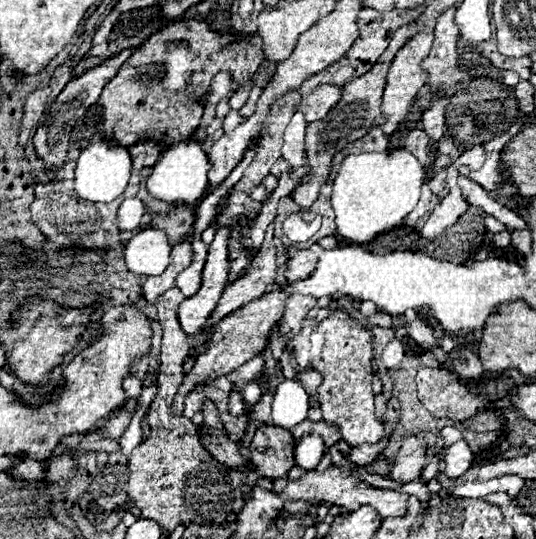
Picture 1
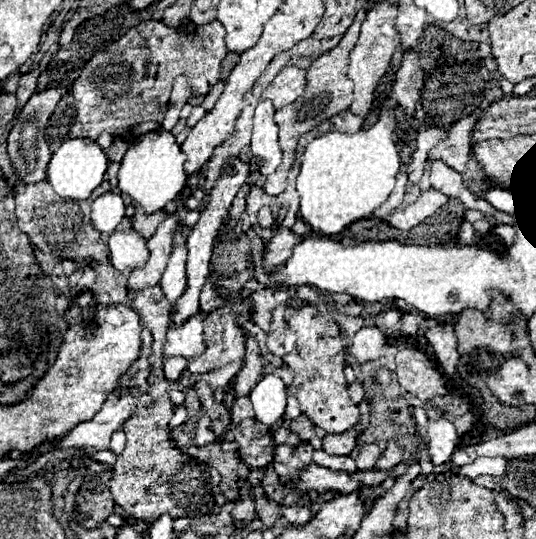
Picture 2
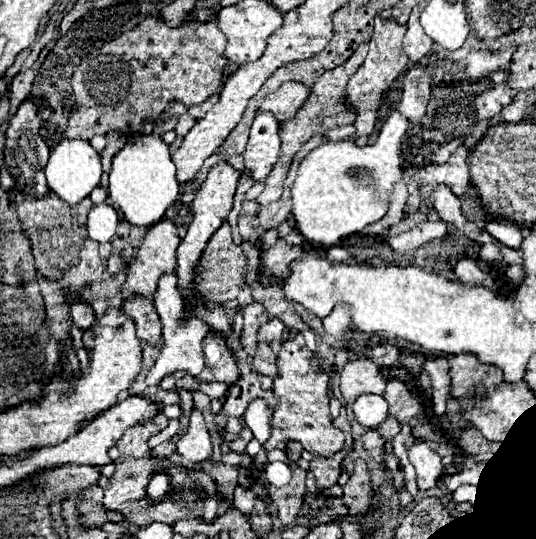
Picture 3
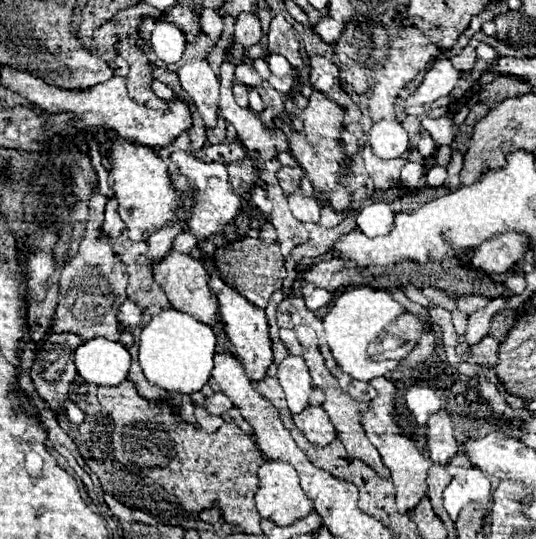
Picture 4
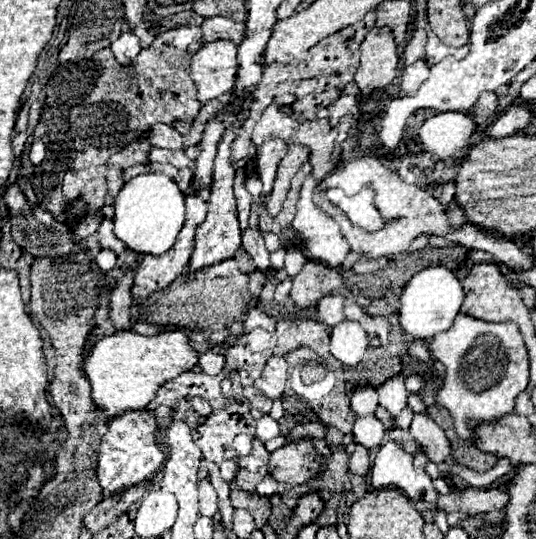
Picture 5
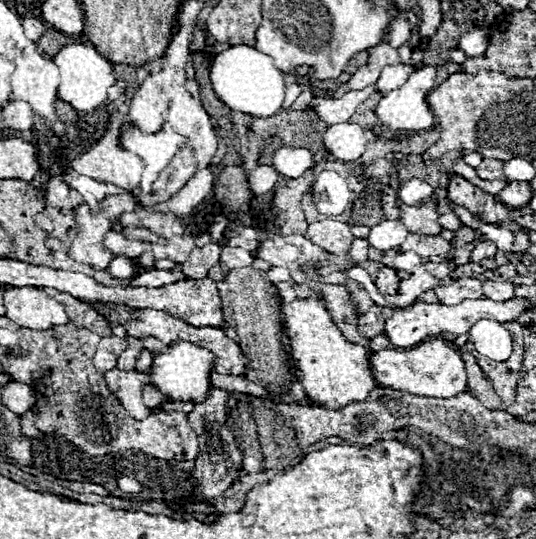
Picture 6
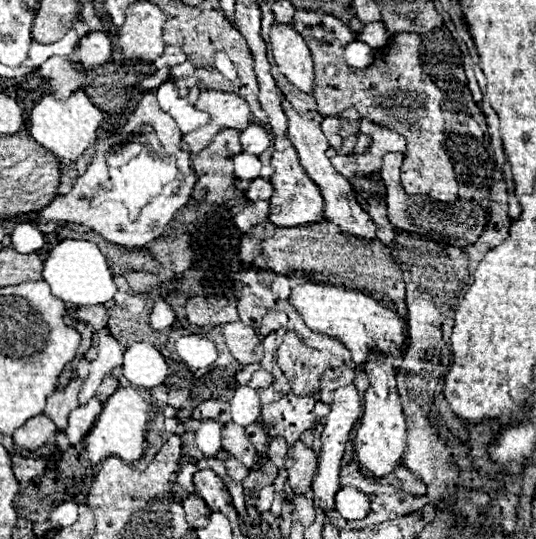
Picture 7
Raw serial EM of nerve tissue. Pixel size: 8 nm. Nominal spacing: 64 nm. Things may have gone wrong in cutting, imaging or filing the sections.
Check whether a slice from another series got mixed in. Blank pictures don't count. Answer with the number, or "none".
none

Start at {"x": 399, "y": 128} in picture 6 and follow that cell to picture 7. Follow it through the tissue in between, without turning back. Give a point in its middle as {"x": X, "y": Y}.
{"x": 121, "y": 431}

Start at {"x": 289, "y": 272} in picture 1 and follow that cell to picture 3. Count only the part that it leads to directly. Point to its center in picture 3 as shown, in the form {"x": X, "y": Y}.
{"x": 278, "y": 261}

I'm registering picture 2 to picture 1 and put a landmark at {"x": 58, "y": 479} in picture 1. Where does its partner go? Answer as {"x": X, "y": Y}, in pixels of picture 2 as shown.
{"x": 43, "y": 483}

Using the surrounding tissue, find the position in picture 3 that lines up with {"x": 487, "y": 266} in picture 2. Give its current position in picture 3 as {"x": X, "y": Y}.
{"x": 489, "y": 303}

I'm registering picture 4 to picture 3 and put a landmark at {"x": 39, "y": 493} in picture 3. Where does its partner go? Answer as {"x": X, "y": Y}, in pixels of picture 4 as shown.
{"x": 49, "y": 62}

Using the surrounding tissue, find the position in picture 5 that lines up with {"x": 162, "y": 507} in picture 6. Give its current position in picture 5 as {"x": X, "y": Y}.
{"x": 14, "y": 181}

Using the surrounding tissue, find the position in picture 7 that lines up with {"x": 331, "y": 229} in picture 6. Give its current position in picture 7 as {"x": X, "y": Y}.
{"x": 237, "y": 348}

